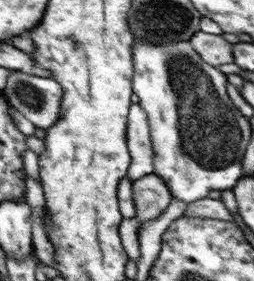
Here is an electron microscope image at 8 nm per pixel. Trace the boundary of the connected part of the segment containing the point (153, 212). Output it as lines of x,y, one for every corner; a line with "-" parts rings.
152,173
133,182
135,219
142,224
156,220
170,206
172,194
162,178

